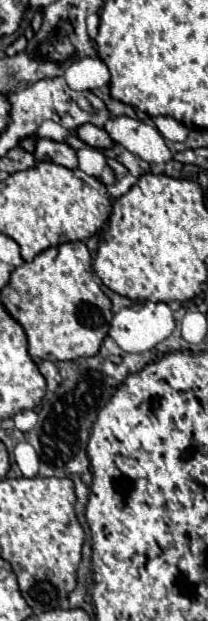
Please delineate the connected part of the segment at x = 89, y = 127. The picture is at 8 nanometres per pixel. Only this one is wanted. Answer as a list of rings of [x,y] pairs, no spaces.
[[[83,124],[79,130],[77,130],[77,136],[87,142],[89,146],[93,148],[99,148],[99,150],[107,150],[107,148],[113,148],[113,140],[111,136],[103,130],[103,128],[97,128],[93,124]]]

